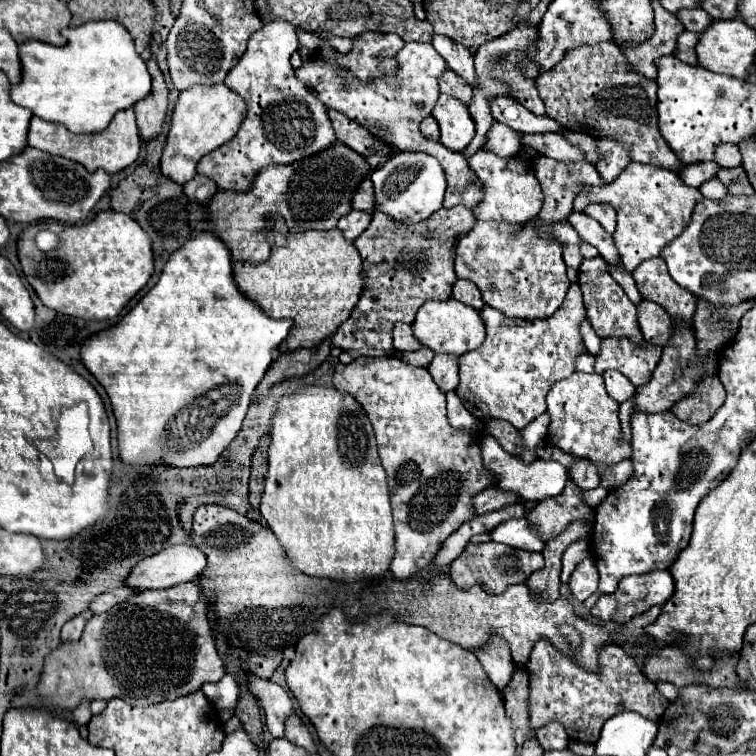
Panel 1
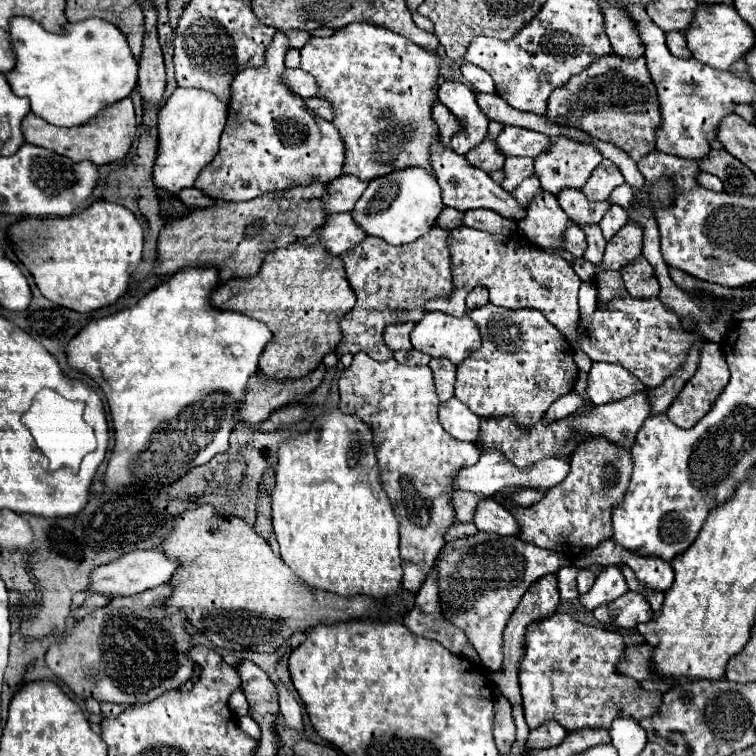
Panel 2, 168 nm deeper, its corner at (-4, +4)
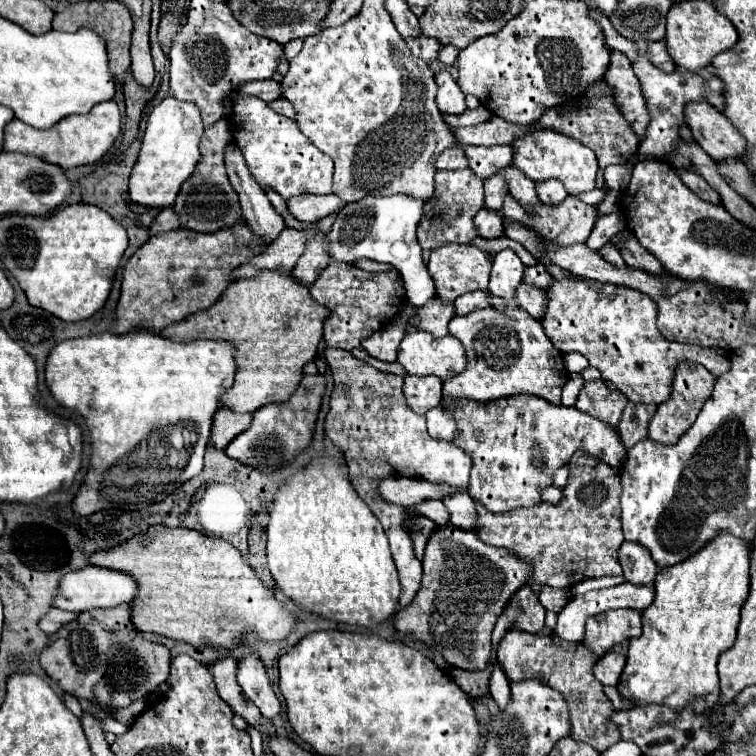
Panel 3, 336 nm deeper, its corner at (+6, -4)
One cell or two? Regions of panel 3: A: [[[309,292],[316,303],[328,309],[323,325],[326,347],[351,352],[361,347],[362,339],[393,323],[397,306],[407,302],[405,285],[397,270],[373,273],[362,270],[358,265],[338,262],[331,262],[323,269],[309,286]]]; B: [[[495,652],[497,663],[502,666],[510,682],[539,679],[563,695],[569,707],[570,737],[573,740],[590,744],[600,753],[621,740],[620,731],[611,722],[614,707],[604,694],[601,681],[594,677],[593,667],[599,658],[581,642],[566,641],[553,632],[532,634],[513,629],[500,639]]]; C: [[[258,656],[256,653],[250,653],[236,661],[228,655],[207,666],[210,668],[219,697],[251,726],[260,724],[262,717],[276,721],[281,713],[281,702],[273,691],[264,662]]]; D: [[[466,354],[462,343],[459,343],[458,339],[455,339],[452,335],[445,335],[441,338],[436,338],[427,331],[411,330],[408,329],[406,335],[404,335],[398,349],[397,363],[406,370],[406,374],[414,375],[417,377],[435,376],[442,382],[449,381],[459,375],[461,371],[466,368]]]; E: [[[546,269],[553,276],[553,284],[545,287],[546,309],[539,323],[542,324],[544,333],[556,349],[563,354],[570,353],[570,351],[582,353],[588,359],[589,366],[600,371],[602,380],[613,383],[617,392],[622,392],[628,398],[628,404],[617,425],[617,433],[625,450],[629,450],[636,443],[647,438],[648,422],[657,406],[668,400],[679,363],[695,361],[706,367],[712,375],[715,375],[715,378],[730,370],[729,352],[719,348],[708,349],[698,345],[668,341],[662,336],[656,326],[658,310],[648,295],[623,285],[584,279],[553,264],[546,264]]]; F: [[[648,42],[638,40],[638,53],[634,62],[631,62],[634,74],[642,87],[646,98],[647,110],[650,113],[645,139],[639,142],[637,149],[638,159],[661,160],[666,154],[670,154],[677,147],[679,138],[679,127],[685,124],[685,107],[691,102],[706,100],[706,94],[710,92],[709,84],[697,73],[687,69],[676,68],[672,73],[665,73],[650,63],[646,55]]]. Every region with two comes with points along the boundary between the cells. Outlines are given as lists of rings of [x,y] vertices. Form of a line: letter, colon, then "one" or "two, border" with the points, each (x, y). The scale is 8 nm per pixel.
A: one
B: one
C: two, border (237, 661), (235, 672), (237, 684), (243, 694), (263, 716)
D: one
E: two, border (628, 400), (653, 403), (656, 406)
F: one

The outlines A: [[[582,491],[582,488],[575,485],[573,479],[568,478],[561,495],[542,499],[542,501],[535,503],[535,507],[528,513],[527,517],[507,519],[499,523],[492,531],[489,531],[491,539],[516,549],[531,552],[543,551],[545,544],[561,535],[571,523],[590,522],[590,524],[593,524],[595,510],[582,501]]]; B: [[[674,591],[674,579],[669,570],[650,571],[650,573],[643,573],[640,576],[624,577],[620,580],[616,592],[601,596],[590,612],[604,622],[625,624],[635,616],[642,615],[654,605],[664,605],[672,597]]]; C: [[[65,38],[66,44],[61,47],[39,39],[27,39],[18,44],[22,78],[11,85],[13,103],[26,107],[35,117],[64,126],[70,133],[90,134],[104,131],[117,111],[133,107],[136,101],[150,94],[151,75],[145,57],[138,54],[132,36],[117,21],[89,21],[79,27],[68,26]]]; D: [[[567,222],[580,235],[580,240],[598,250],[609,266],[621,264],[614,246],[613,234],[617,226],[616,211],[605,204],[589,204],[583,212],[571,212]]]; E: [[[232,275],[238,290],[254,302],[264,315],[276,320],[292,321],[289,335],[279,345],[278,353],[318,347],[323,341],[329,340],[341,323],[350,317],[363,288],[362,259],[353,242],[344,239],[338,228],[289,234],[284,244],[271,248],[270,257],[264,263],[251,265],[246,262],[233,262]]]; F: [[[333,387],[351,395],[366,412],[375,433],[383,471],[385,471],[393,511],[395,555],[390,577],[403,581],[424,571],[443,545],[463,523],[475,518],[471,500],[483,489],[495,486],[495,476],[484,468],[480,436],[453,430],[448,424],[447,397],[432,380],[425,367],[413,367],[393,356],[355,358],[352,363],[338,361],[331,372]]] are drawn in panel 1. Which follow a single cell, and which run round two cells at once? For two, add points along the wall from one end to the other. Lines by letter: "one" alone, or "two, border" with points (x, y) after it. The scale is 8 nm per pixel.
A: two, border (527, 517), (527, 521), (535, 529), (537, 536), (544, 544)
B: one
C: one
D: two, border (583, 213), (591, 216), (612, 235)
E: one
F: one

